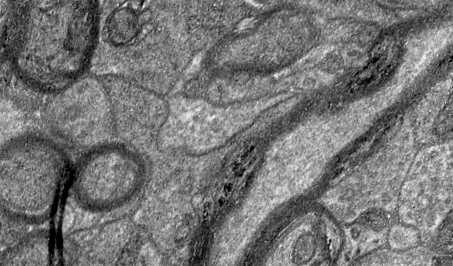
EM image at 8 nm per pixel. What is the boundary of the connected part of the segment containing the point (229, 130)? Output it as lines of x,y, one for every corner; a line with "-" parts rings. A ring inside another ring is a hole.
285,91
227,105
213,104
205,96
191,98
184,93
162,96
167,99
168,115
157,134
157,147
159,150
184,150
192,155
203,155
224,146
233,136
250,126
262,112
294,94
297,93

